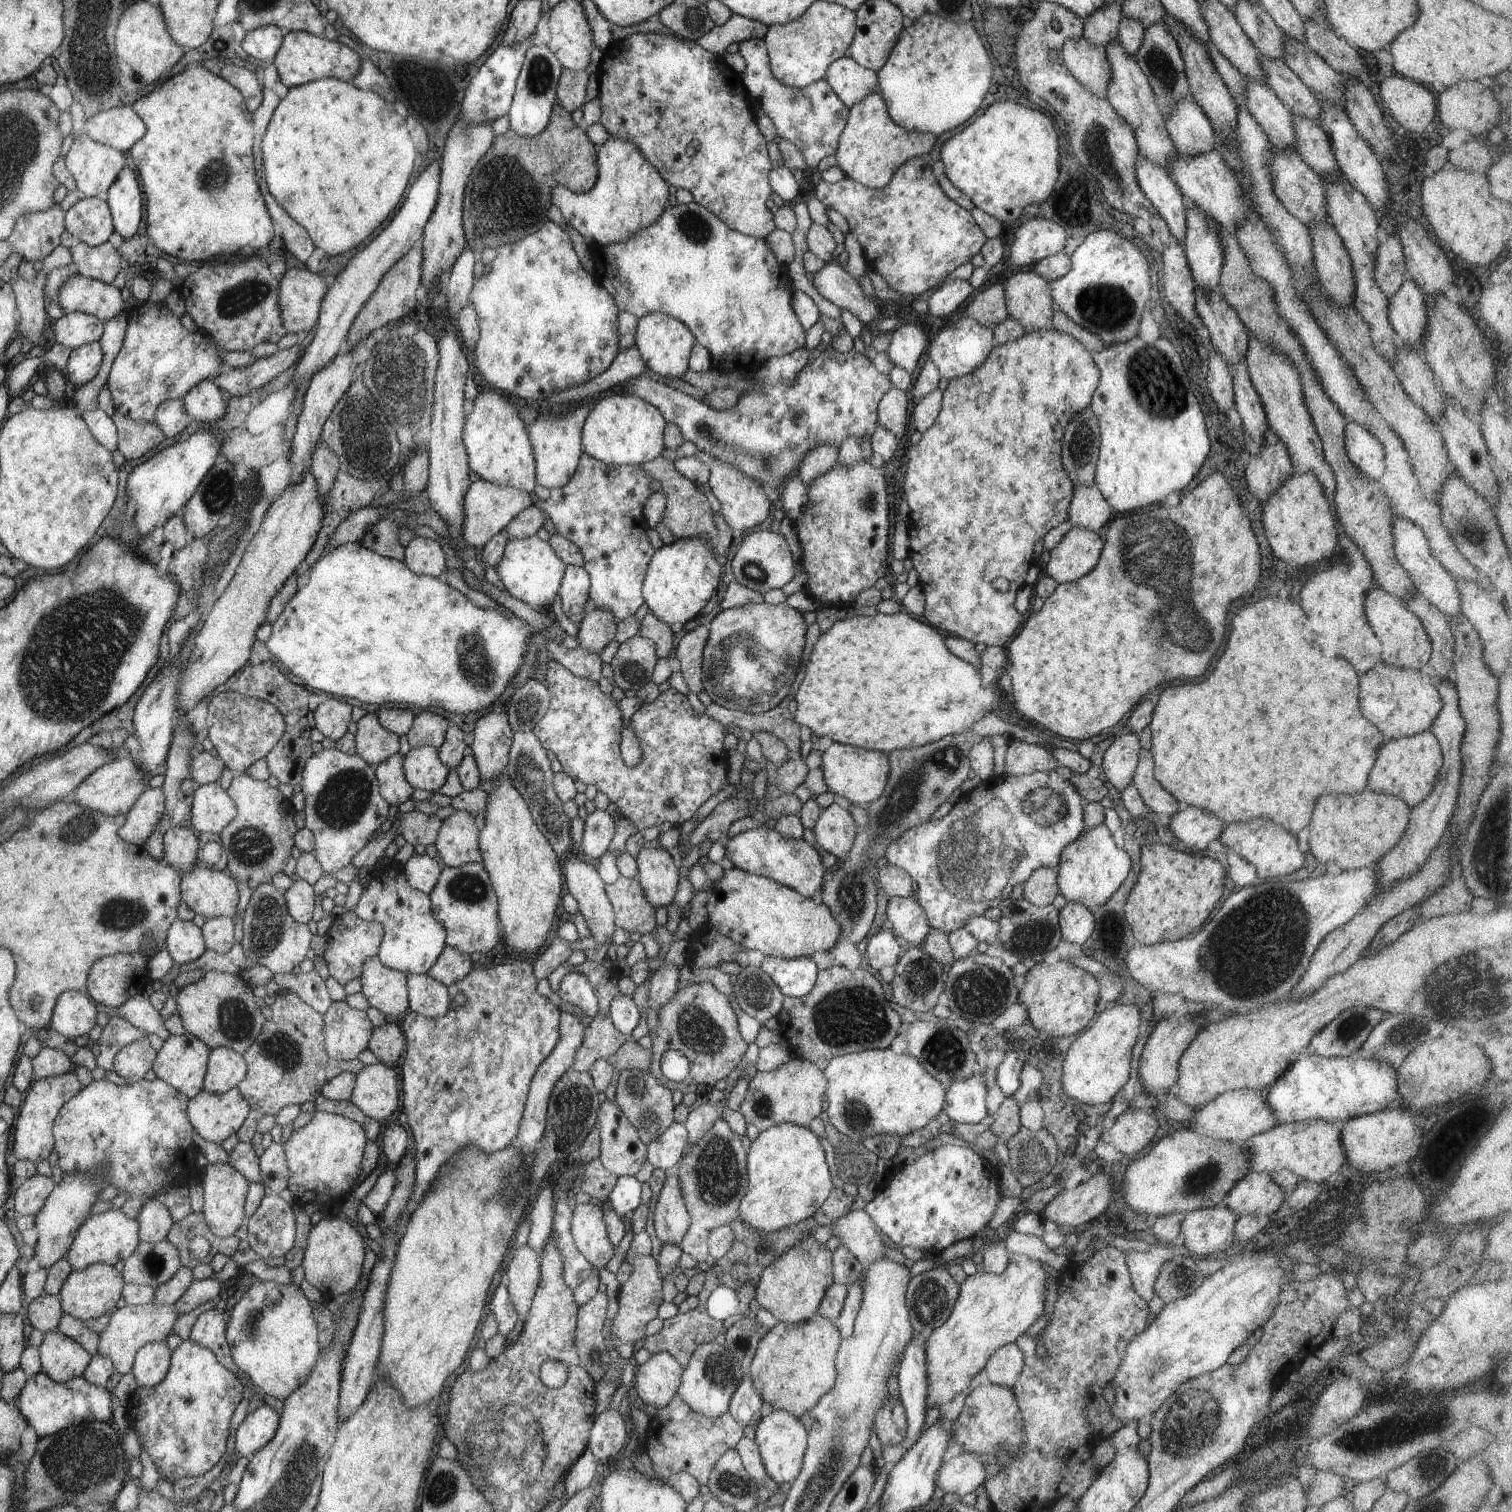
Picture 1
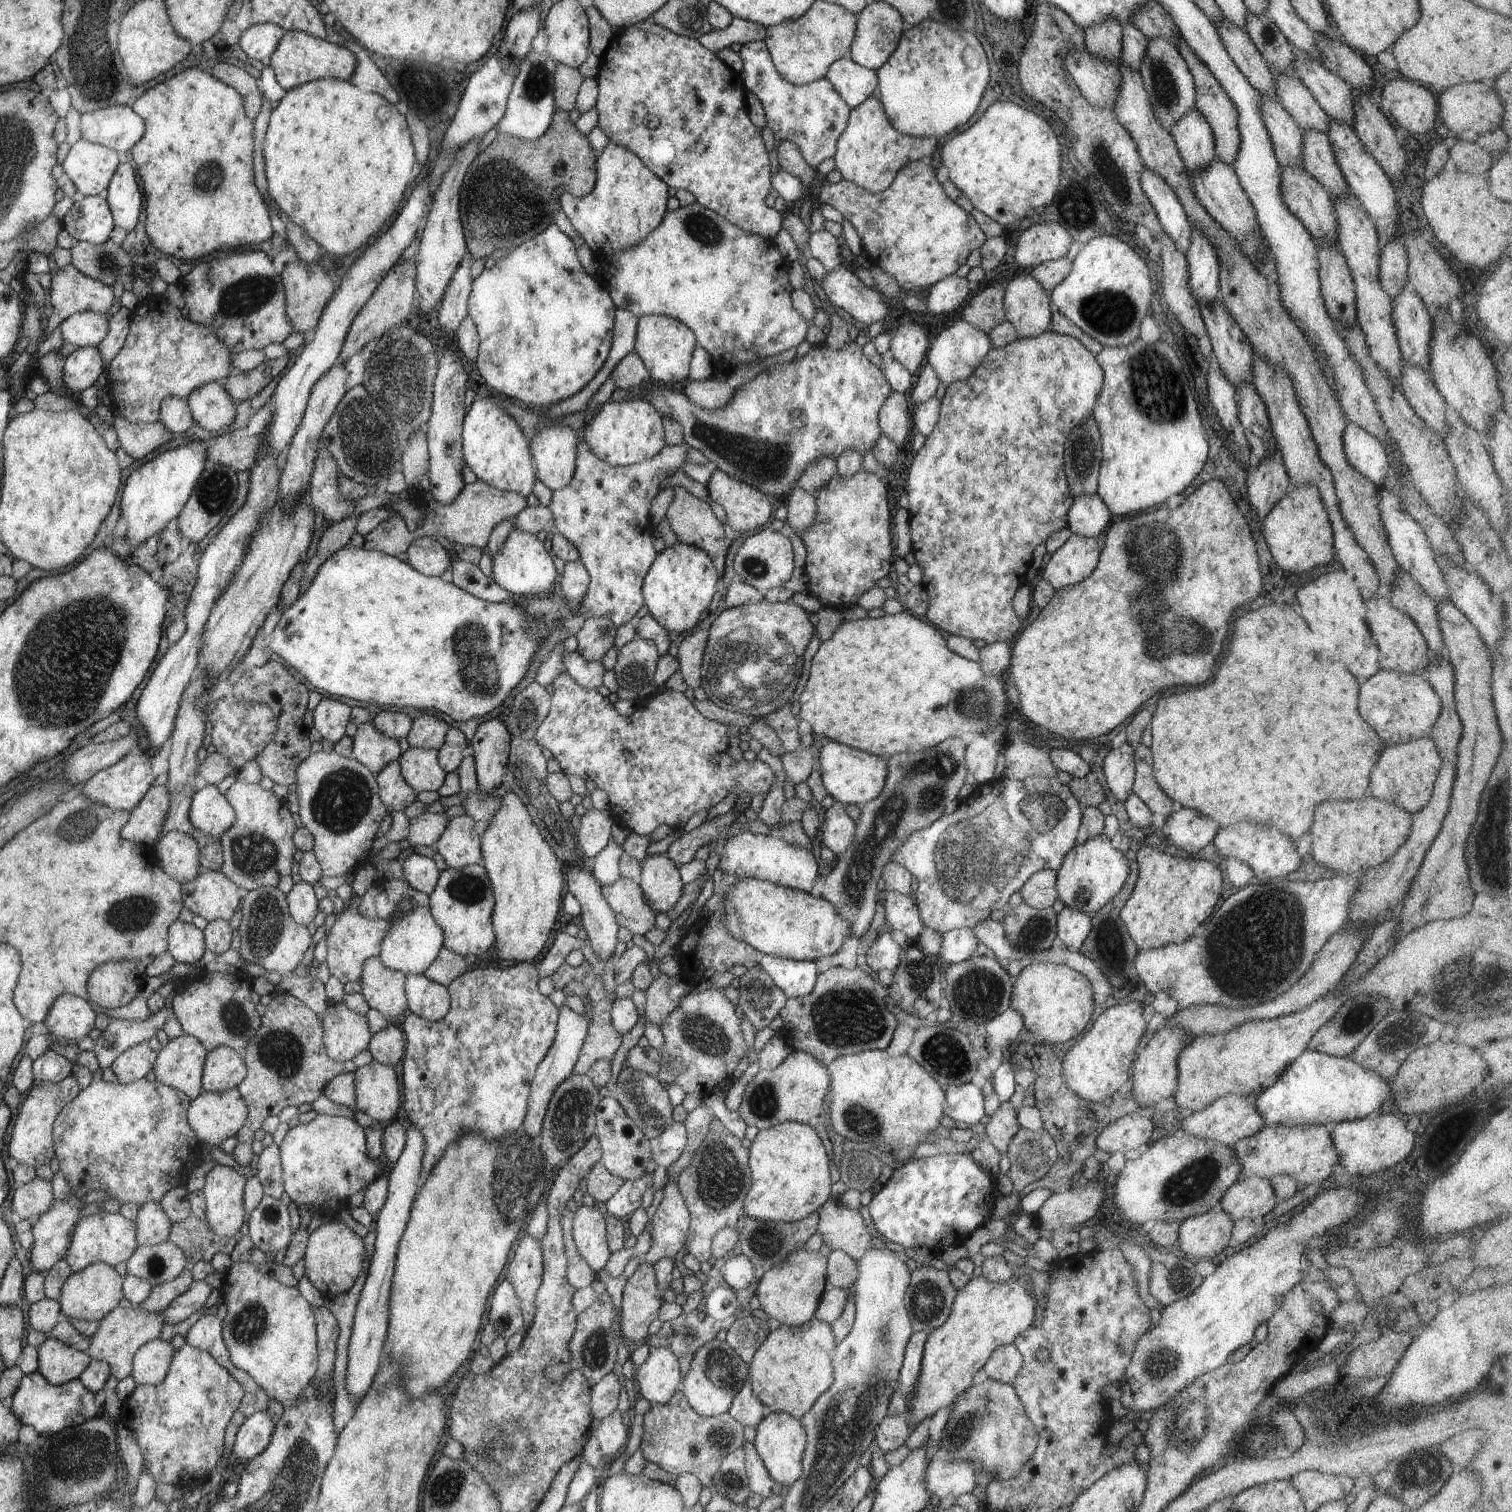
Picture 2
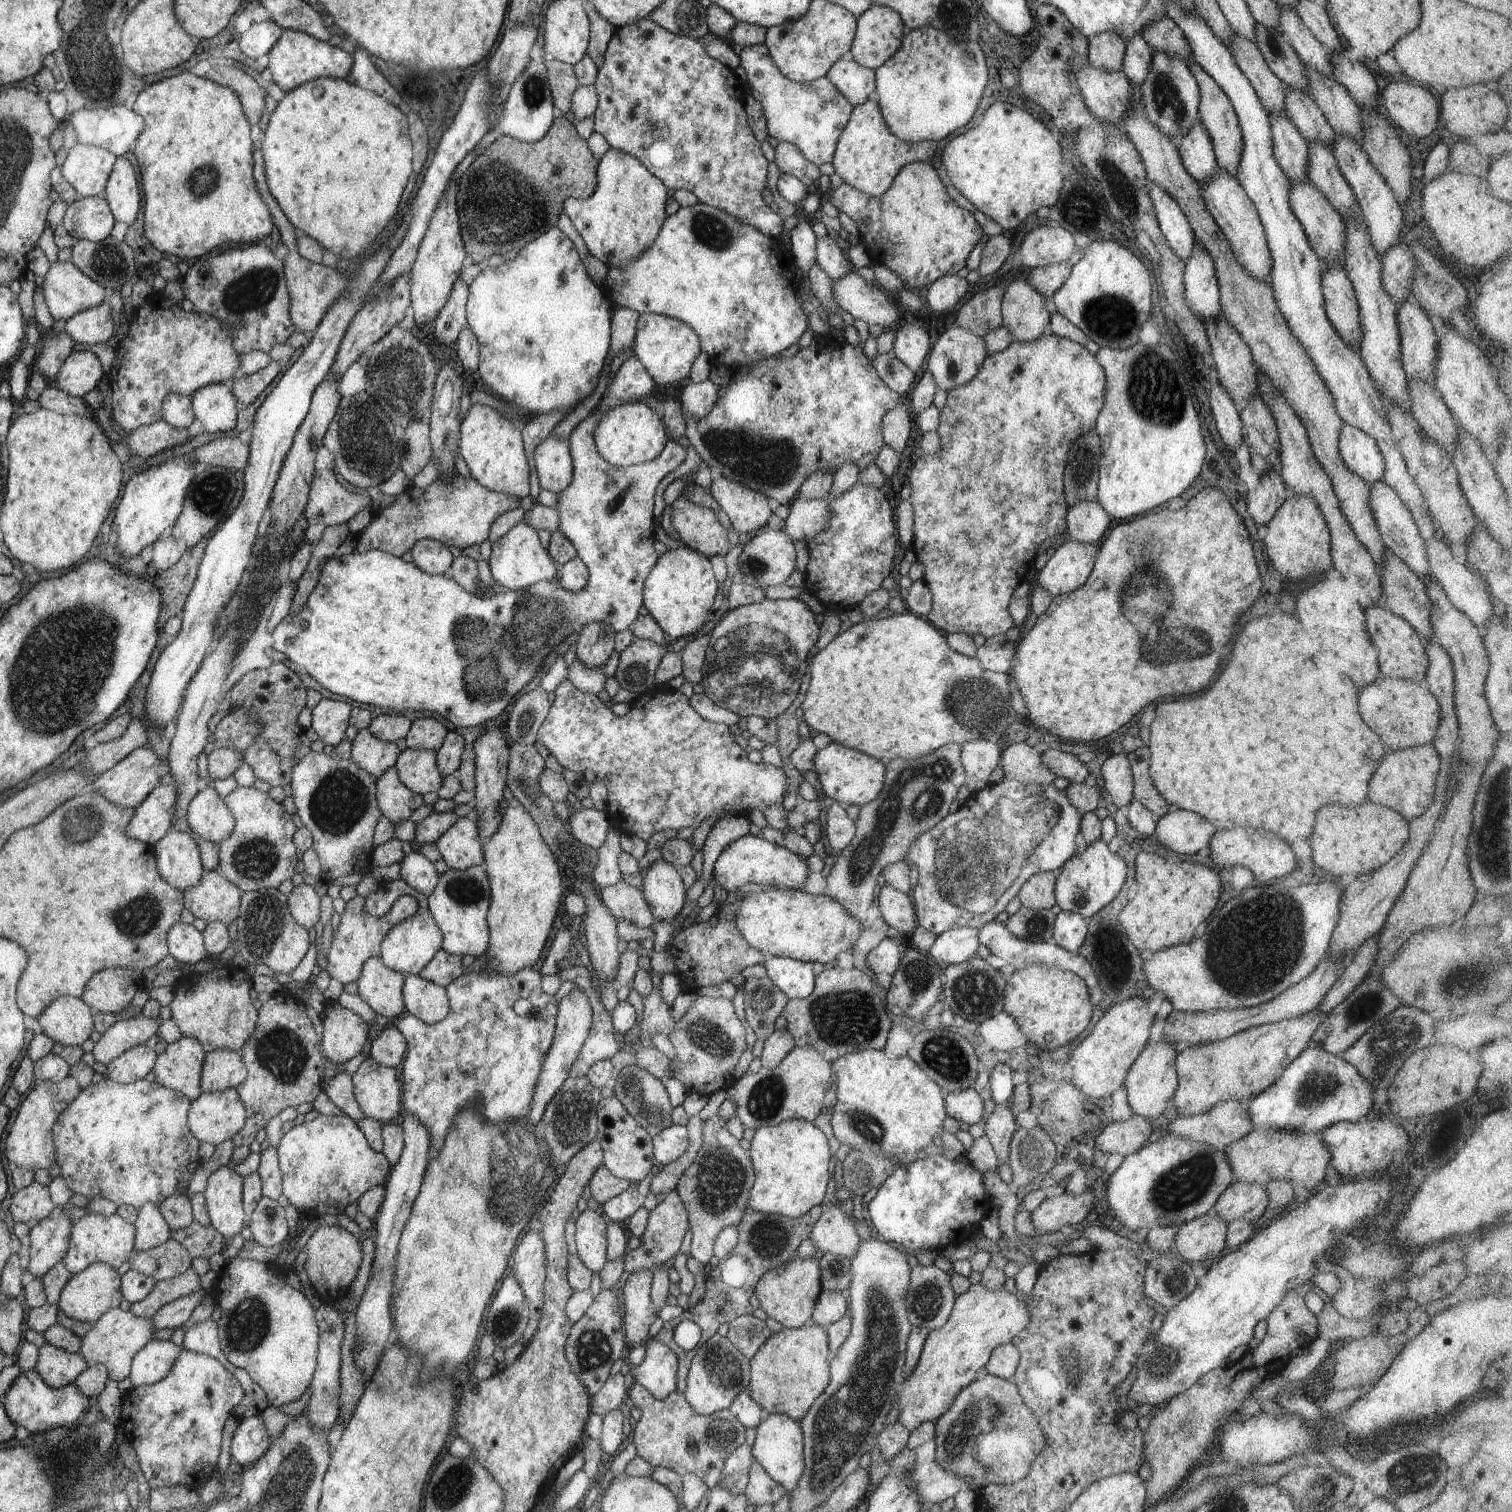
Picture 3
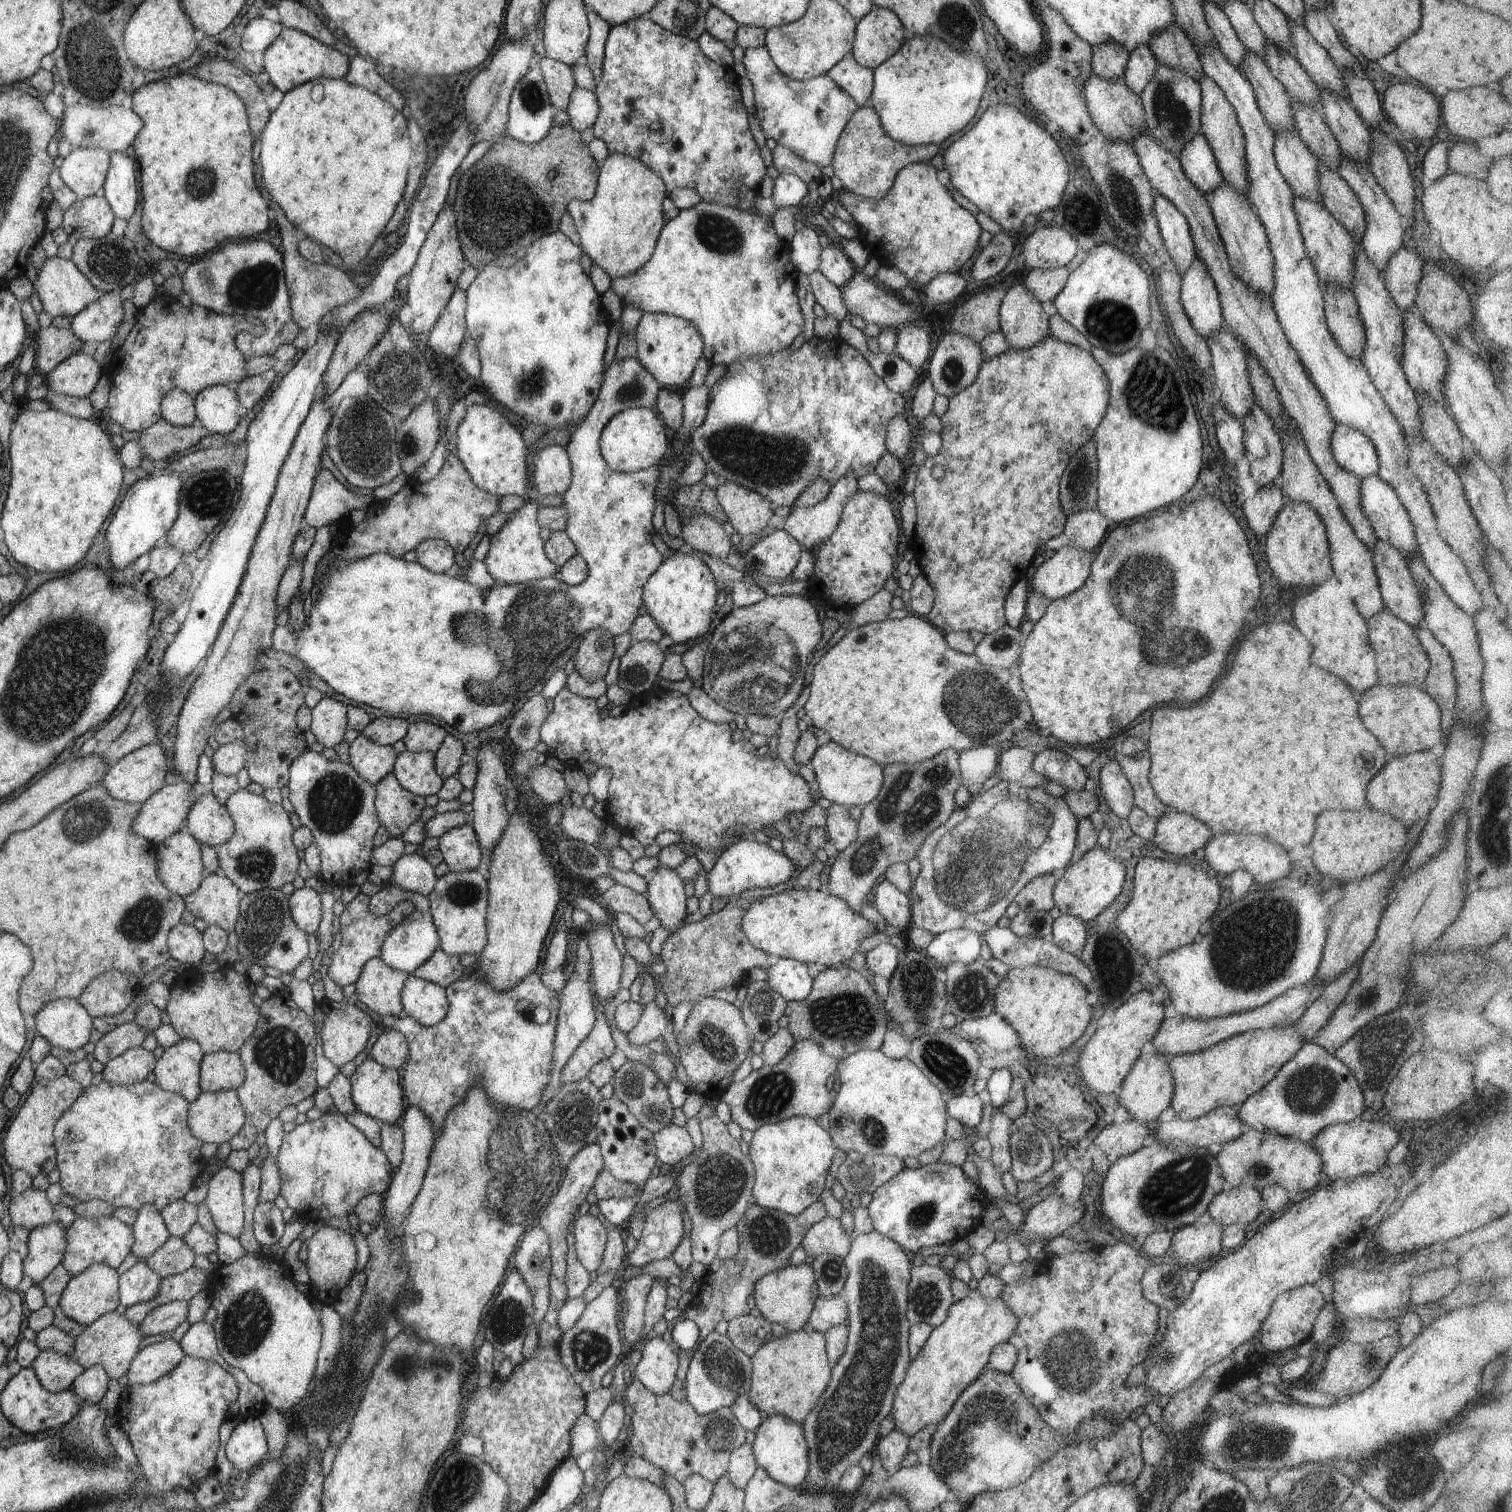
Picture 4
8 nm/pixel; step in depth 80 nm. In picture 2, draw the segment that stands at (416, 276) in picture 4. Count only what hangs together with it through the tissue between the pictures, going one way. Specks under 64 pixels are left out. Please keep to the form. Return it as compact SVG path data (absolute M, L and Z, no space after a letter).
M481 139L471 140L457 152L452 166L444 173L440 186L434 193L425 228L421 232L419 251L413 258L417 262L417 289L419 297L422 298L420 316L432 312L438 306L438 302L448 291L449 284L460 267L461 261L469 252L464 225L461 223L461 188L472 162L480 154L477 150L480 142Z

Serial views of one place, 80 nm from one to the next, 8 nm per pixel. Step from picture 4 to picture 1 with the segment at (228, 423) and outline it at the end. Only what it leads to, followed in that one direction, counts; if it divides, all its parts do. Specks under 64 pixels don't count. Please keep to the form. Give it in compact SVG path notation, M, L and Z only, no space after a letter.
M209 380L198 383L183 400L189 415L199 423L214 424L226 416L229 410L220 388Z

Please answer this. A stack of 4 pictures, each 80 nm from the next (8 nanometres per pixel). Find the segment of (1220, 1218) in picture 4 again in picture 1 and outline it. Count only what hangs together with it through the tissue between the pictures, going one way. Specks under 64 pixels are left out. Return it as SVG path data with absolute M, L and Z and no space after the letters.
M1248 1170L1217 1204L1232 1209L1238 1216L1269 1216L1285 1201L1286 1194L1270 1174Z

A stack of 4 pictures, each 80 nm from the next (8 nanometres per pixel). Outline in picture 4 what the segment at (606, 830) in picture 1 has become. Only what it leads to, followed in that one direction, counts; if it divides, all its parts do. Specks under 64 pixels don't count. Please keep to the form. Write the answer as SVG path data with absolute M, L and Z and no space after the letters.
M567 801L563 803L561 812L562 818L559 825L564 836L589 845L595 844L599 837L600 825L604 823L602 819L598 819L584 805L575 807Z

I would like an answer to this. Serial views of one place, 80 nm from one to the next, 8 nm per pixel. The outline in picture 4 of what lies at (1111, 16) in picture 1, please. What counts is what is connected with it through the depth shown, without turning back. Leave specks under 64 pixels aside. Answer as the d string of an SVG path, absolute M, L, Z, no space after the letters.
M1112 41L1093 46L1091 69L1098 78L1107 81L1124 78L1129 52Z

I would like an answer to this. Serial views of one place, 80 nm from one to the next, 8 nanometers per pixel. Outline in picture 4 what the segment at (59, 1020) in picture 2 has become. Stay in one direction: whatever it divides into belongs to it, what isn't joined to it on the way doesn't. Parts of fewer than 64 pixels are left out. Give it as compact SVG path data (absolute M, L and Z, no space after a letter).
M59 998L35 1014L36 1032L52 1047L76 1052L90 1040L90 1015L78 1000Z

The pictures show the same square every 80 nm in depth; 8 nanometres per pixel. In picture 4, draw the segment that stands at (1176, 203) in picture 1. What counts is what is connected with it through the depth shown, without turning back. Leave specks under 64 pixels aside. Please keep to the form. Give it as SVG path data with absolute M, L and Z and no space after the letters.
M1162 195L1155 196L1153 207L1165 247L1179 275L1183 277L1197 258L1187 218Z

